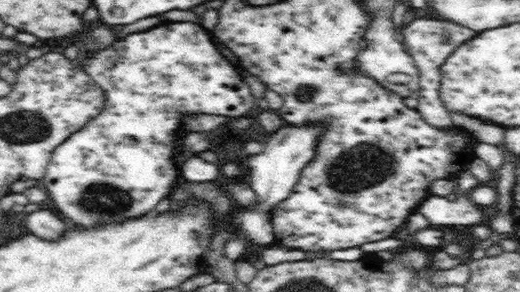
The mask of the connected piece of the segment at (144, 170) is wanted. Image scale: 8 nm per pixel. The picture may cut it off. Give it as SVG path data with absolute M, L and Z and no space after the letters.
M174 22L156 26L148 32L130 34L110 43L91 57L80 58L82 41L64 48L70 60L79 64L104 91L102 112L84 128L75 132L51 152L42 188L48 190L54 206L66 218L80 226L94 226L96 222L120 222L154 211L160 200L167 198L177 183L180 170L174 162L174 138L180 130L180 114L211 114L236 118L245 116L255 108L256 98L244 82L240 67L236 67L220 53L206 30L192 22Z

